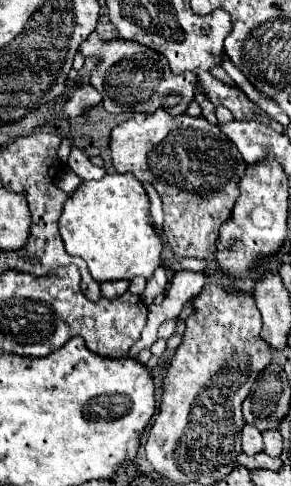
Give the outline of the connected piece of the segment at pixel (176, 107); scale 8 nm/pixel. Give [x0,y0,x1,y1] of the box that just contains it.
[80,31,196,115]

